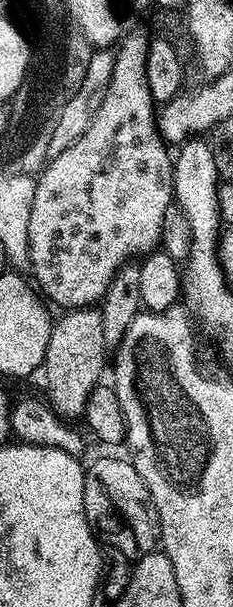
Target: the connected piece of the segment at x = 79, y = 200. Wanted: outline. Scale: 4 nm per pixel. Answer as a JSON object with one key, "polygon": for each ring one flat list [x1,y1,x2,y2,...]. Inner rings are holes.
{"polygon":[[127,32,121,38,120,44,114,53,112,79,108,83,108,91,88,127,88,131,84,131,84,135,80,135,80,139,76,139,76,143,72,143,72,147,68,147,68,151,60,151,60,155,50,158,46,162,45,168,36,177,35,198,32,201,31,215,28,217,26,249,30,269,34,272,32,281,47,302,53,303,52,301,55,301,56,304,63,305,62,309,66,311,97,306,103,295,108,291,108,283,112,283,112,279,121,271,123,265,133,262,147,253,155,252,159,248,158,240,161,239,162,228,166,225,166,212,169,211,170,205,172,209,172,202,174,201,174,162,172,153,158,129,156,102,148,91,146,60,148,59,150,41,142,33,129,33]]}

